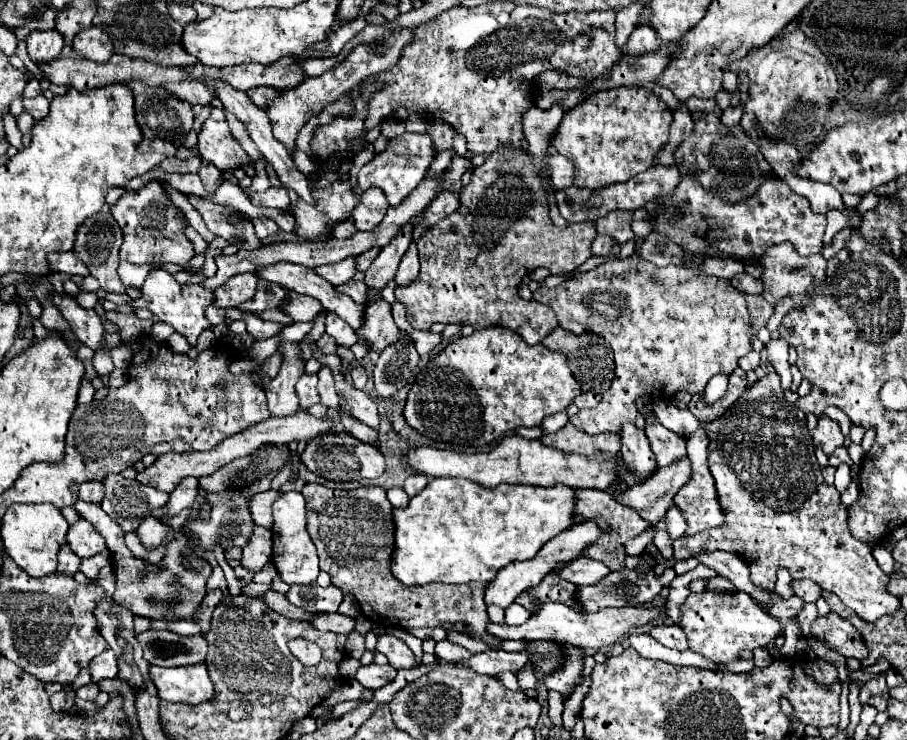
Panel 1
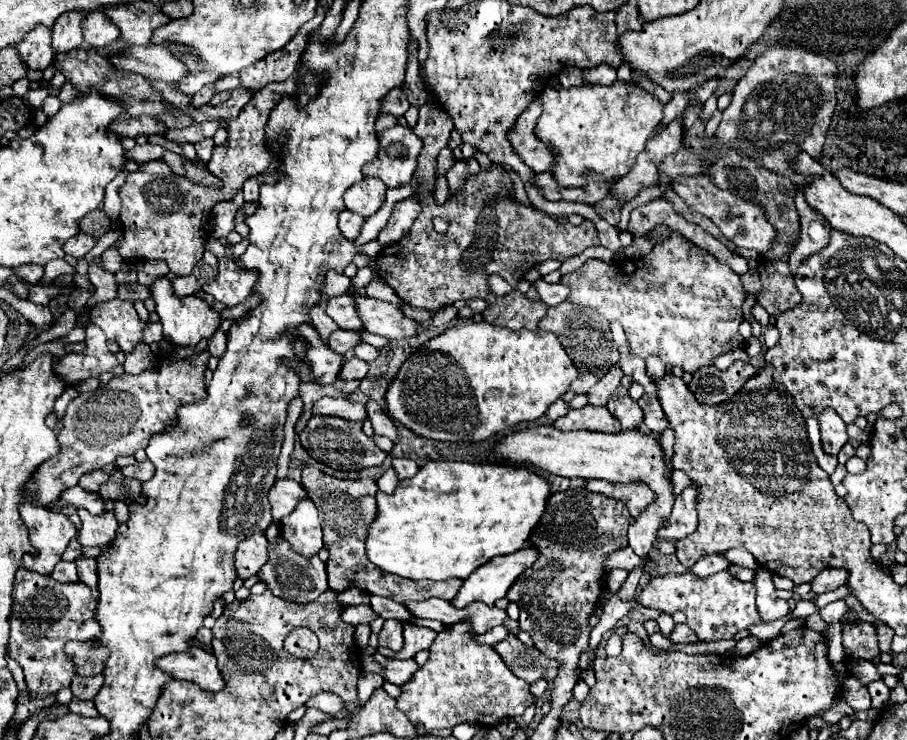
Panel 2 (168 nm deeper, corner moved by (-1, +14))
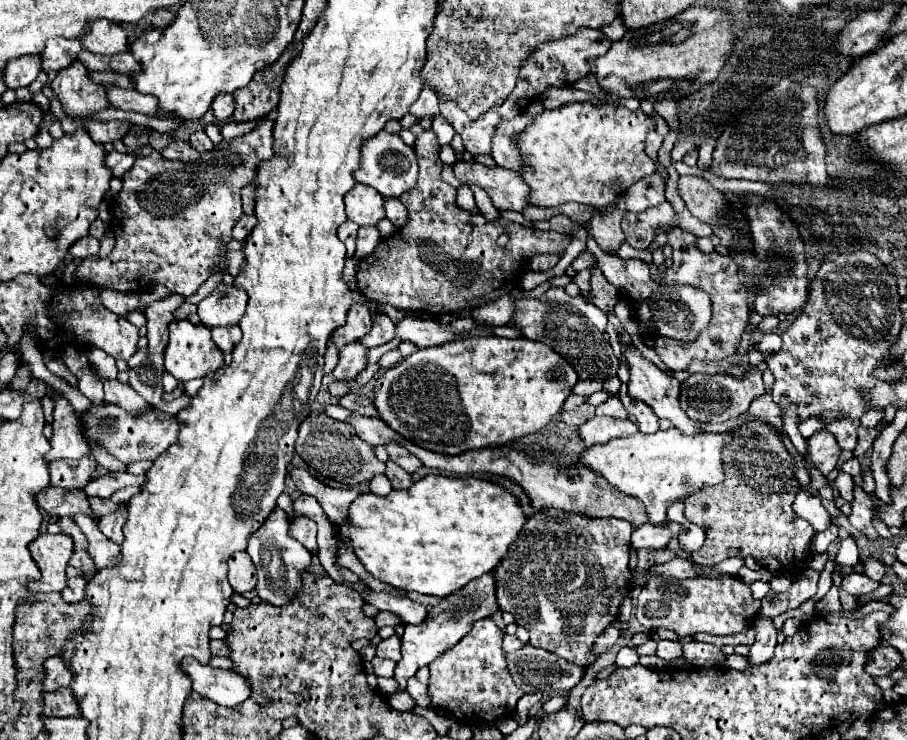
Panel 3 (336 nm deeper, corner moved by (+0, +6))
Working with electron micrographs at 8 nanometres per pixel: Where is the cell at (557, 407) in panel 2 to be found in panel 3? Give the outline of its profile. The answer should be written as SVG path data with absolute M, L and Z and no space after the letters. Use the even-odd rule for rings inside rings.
M579 405L573 411L561 411L561 421L565 425L583 425L587 419L591 419L595 415L595 407L591 405Z

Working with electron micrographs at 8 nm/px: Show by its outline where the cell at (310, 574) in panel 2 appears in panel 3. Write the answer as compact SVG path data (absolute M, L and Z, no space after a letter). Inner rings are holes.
M275 509L271 517L263 523L263 527L251 535L251 541L247 545L247 551L251 553L251 559L257 567L257 587L255 591L259 597L271 605L287 605L287 601L293 601L299 595L299 589L303 589L303 581L299 581L299 573L307 573L311 567L313 553L307 551L299 541L291 539L287 535L287 515L283 509Z

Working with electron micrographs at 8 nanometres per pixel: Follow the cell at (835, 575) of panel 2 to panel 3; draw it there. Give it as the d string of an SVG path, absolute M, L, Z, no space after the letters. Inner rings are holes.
M849 573L847 577L843 577L843 581L839 585L839 589L847 591L847 593L851 593L855 597L861 595L861 593L869 593L869 591L873 591L877 587L879 587L877 581L865 577L865 575L859 575L859 573Z

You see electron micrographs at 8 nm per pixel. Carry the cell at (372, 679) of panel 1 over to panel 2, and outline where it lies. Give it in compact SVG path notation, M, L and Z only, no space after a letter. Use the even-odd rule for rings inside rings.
M376 653L374 657L386 667L386 671L384 671L386 681L390 681L390 683L394 683L394 685L400 685L400 687L406 685L406 683L414 677L414 673L420 669L414 659L406 659L406 661L386 659L386 657L382 657L380 653Z

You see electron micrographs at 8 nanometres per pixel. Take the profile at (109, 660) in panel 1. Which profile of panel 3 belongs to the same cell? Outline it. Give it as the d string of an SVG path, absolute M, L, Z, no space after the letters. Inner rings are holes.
M61 655L49 657L43 665L47 669L45 691L55 691L55 689L61 689L61 687L69 687L69 683L71 683L71 671L63 663Z

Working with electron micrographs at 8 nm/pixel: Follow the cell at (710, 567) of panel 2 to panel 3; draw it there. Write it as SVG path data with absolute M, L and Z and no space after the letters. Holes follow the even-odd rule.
M725 559L725 561L721 561L719 565L713 565L711 569L713 571L717 571L717 573L723 573L723 575L737 575L737 571L743 567L745 563L741 561L741 559Z

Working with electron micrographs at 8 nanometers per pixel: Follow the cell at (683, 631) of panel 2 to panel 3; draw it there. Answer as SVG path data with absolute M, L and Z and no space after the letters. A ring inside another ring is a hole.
M687 641L683 643L683 659L691 663L693 667L715 667L721 665L725 655L719 647L711 643L699 643L699 641Z

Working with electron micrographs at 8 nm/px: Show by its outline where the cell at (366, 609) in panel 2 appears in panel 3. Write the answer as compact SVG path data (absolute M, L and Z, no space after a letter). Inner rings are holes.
M381 611L381 613L375 615L375 625L377 625L377 629L381 629L381 627L385 627L385 625L399 625L399 623L401 623L401 619L399 619L395 613L391 613L391 611Z

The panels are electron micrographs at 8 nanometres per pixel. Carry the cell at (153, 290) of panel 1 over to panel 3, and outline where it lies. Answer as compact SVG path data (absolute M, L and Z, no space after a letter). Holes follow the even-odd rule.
M189 319L169 323L169 343L165 347L165 369L179 381L205 377L223 367L223 353L215 349L211 331L205 325L193 325Z

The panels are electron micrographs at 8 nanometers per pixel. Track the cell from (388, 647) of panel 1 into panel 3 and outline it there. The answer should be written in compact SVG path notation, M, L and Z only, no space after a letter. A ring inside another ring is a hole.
M391 635L389 639L383 639L377 645L377 657L399 661L399 657L401 657L401 639L397 635Z

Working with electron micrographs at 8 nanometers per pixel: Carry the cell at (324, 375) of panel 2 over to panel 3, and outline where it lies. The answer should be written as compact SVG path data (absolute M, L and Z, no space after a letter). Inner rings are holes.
M359 343L345 345L339 351L339 363L331 371L331 377L337 379L337 381L339 379L355 379L357 373L361 369L365 369L365 365L367 365L367 349Z

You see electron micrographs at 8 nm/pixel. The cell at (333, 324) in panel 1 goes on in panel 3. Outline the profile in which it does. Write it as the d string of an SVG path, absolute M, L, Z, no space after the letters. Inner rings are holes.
M353 303L347 313L347 323L343 327L339 327L331 339L335 341L337 349L341 349L343 345L353 343L353 341L361 339L363 335L367 335L369 329L371 329L371 311L367 309L367 305Z

